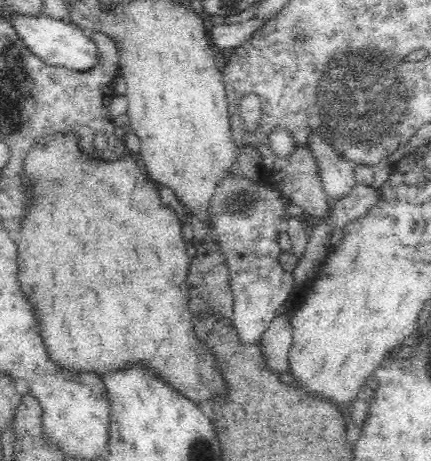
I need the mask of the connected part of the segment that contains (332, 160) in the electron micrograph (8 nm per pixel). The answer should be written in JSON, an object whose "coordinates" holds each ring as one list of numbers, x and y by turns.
{"coordinates":[[317,132,308,139,308,146,315,156,322,186,328,199,347,197,357,185,354,176,355,162,349,162,335,152,333,145,321,138]]}

